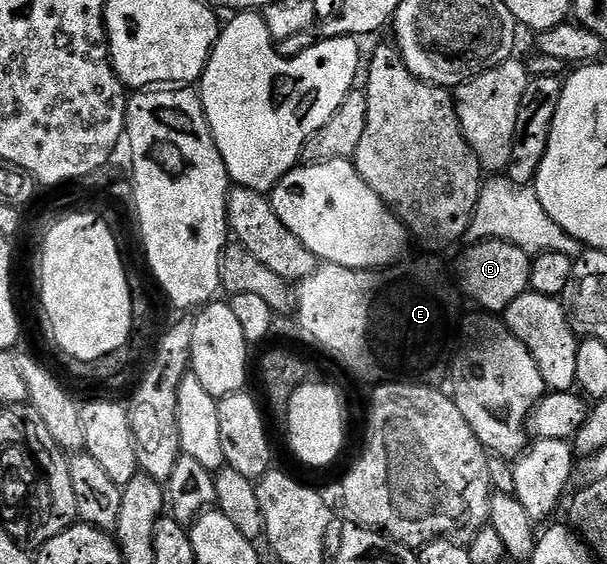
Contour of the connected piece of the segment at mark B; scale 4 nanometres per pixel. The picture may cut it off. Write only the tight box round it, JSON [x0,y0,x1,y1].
[461,240,533,312]

